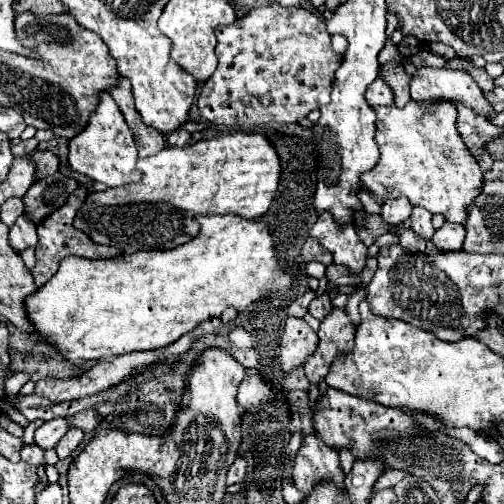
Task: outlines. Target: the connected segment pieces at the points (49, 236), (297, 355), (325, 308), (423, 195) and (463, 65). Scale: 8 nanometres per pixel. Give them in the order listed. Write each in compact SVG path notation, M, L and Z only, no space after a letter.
M76 188L68 196L68 200L66 200L66 204L62 208L58 208L56 212L52 212L46 220L42 220L38 224L40 242L38 242L38 248L36 248L36 266L32 270L32 276L34 276L34 282L36 282L38 288L42 288L56 274L60 262L66 256L80 256L80 258L88 258L88 260L100 260L100 258L114 258L114 256L120 256L122 254L120 248L100 246L94 240L90 240L84 232L80 232L80 230L74 228L74 216L76 216L78 208L82 206L82 202L86 200L86 196L88 196L88 190L86 188Z
M286 318L286 328L280 340L280 354L278 364L282 372L292 372L294 368L302 366L310 354L314 354L318 346L316 332L298 318Z
M322 294L322 296L318 296L316 300L312 300L310 302L310 310L308 310L314 318L318 318L318 320L324 320L330 312L332 312L332 306L330 306L330 296L328 294Z
M412 100L406 104L406 108L380 108L376 110L376 128L378 128L378 150L380 160L374 166L374 170L360 176L364 188L378 196L380 200L406 196L412 206L422 206L430 214L442 214L448 222L466 224L468 208L474 204L476 196L482 192L482 170L476 162L476 158L468 152L466 144L460 138L460 132L456 130L456 118L458 110L452 104L430 104L428 110L422 112L422 104L412 104Z
M454 60L454 62L448 64L448 66L452 66L452 68L460 68L460 70L468 72L468 74L474 78L474 82L476 82L484 92L490 92L490 90L494 88L494 82L492 82L492 78L486 74L484 68L476 68L476 66L472 66L472 64L464 62L464 60Z

